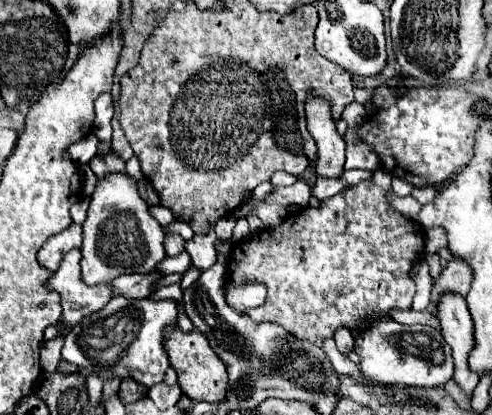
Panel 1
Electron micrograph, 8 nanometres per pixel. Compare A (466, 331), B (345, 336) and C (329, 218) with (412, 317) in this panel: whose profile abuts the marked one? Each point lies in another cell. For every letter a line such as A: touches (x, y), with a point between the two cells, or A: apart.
A: touches (438, 320)
B: apart
C: touches (399, 310)

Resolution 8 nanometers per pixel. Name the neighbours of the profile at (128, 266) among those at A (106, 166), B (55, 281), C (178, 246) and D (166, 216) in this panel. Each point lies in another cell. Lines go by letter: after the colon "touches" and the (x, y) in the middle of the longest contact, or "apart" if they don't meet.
A: touches (111, 173)
B: touches (80, 273)
C: touches (163, 245)
D: touches (154, 217)

